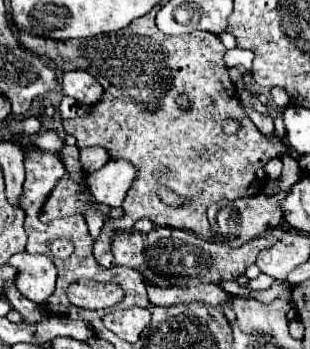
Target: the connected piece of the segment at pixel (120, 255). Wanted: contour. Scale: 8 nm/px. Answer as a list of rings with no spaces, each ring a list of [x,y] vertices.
[[[155,228],[147,234],[131,230],[129,234],[115,236],[113,256],[117,266],[127,266],[137,270],[151,286],[195,286],[195,284],[215,284],[221,286],[223,280],[237,280],[247,266],[255,264],[257,254],[273,244],[271,238],[259,236],[245,244],[243,248],[227,248],[225,244],[205,240],[193,232],[175,228]]]

